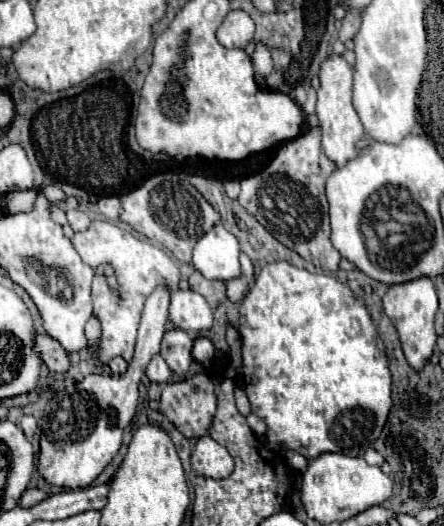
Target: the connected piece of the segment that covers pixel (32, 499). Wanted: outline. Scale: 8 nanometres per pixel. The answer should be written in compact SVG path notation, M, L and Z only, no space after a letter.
M29 488L29 490L25 490L25 492L23 492L19 506L21 506L21 508L31 508L31 506L39 504L39 502L41 502L43 498L47 498L47 496L49 496L49 494L47 494L47 492L43 492L43 490Z

